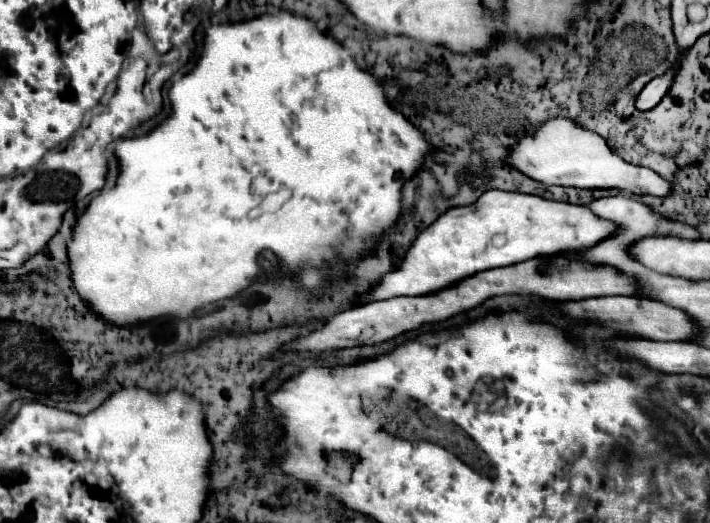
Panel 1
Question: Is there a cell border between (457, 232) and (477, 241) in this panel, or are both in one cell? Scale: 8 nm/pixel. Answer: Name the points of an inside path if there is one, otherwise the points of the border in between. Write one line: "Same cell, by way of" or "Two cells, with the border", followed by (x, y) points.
Same cell, by way of (467, 236)

